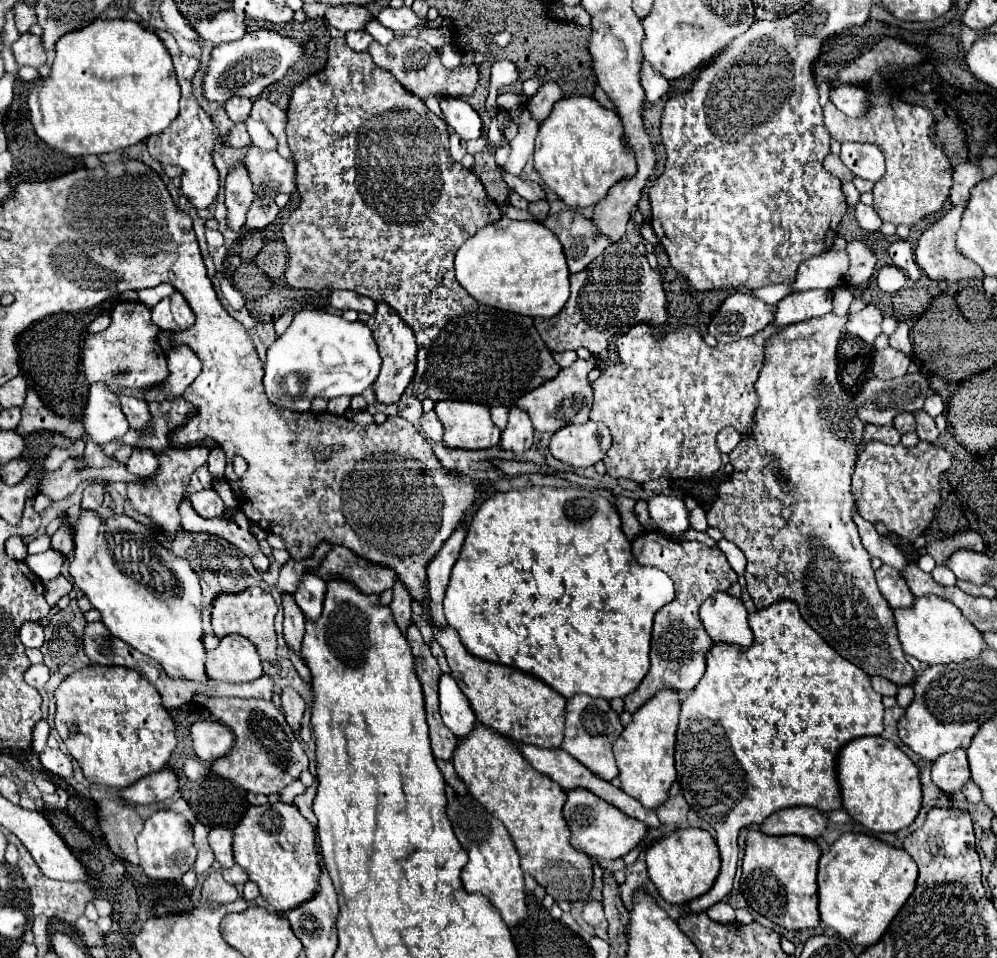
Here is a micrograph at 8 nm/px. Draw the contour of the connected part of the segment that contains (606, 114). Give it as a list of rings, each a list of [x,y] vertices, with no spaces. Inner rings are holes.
[[[572,96],[572,98],[558,100],[554,104],[554,110],[548,116],[548,120],[540,126],[538,138],[536,138],[534,168],[540,172],[542,180],[548,184],[548,188],[554,194],[558,194],[558,198],[566,206],[586,208],[586,206],[598,204],[598,200],[602,200],[614,184],[628,180],[636,174],[636,156],[632,152],[626,152],[622,122],[612,110],[606,110],[594,98]]]

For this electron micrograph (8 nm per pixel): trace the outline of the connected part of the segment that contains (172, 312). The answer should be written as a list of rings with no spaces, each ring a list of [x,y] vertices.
[[[174,292],[152,308],[152,322],[156,322],[156,326],[160,326],[162,330],[180,332],[194,324],[194,312],[184,296]]]

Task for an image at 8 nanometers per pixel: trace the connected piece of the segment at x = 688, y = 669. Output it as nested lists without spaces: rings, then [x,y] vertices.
[[[646,532],[632,542],[632,554],[638,564],[654,566],[664,570],[676,586],[676,600],[664,606],[654,616],[654,632],[652,632],[652,650],[650,650],[650,672],[644,676],[640,686],[624,698],[624,708],[628,712],[636,712],[640,704],[644,704],[652,694],[656,694],[662,686],[672,686],[680,694],[688,694],[706,670],[706,654],[712,648],[712,640],[700,628],[698,608],[702,602],[714,592],[726,592],[736,580],[736,572],[730,568],[724,552],[720,548],[708,548],[700,542],[672,542],[660,532]]]

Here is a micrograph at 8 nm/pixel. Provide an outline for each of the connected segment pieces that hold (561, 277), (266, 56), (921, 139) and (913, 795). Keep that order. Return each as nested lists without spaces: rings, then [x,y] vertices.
[[[502,216],[498,222],[480,228],[456,252],[456,280],[478,302],[530,318],[556,316],[568,296],[568,266],[562,244],[540,222],[518,222]]]
[[[272,30],[248,32],[232,44],[218,44],[212,50],[212,56],[202,80],[202,96],[208,102],[216,102],[216,104],[224,104],[226,100],[234,96],[244,96],[254,100],[266,86],[280,80],[300,56],[302,56],[302,50],[294,40],[284,38]]]
[[[884,38],[876,44],[876,48],[868,50],[866,54],[850,64],[840,74],[836,84],[860,84],[868,88],[868,96],[872,108],[864,118],[848,118],[844,116],[834,104],[824,108],[826,128],[832,138],[838,142],[870,142],[876,144],[882,154],[886,156],[886,174],[874,184],[874,208],[884,222],[892,224],[906,224],[912,226],[918,220],[938,212],[946,202],[952,186],[952,166],[950,160],[942,150],[934,146],[930,140],[930,126],[932,126],[932,112],[922,106],[912,106],[899,100],[898,92],[886,83],[886,76],[890,70],[910,68],[922,62],[922,56],[910,44],[904,44],[896,38]]]
[[[864,736],[846,744],[838,756],[838,782],[844,810],[872,832],[898,832],[910,826],[922,808],[918,766],[882,736]]]

